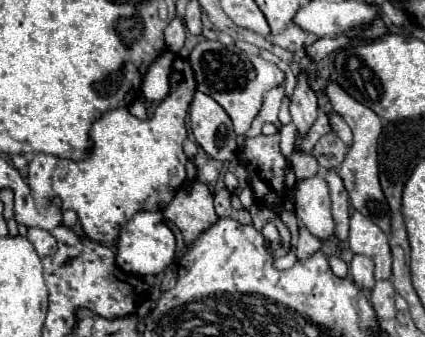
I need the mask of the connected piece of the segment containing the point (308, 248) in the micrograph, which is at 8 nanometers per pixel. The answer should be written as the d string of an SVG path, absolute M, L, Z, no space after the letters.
M299 227L299 241L295 245L297 259L311 257L315 251L319 251L319 247L321 247L321 239L317 239L307 227Z

